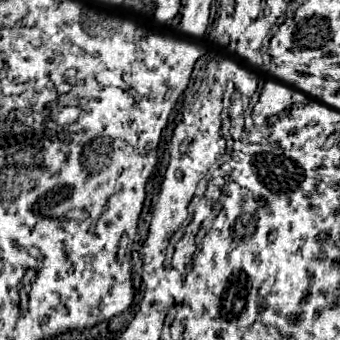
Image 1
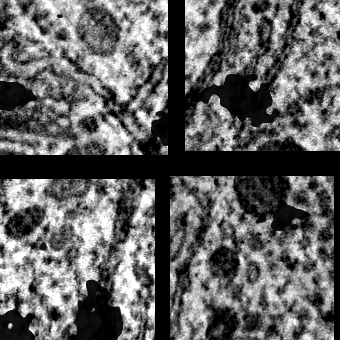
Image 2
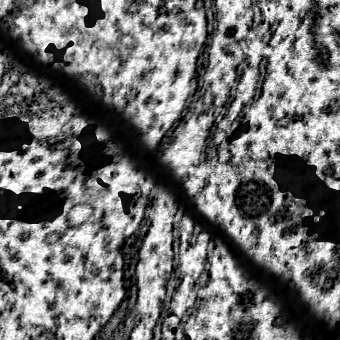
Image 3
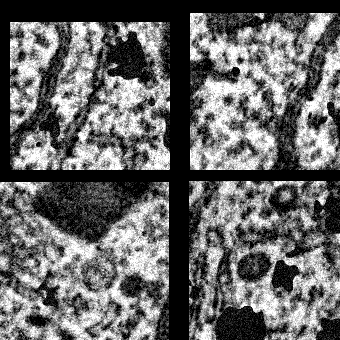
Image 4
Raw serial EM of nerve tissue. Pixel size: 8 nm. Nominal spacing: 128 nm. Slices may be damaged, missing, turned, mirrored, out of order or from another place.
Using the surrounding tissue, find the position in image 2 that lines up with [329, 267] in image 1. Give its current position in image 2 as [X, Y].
[315, 294]

